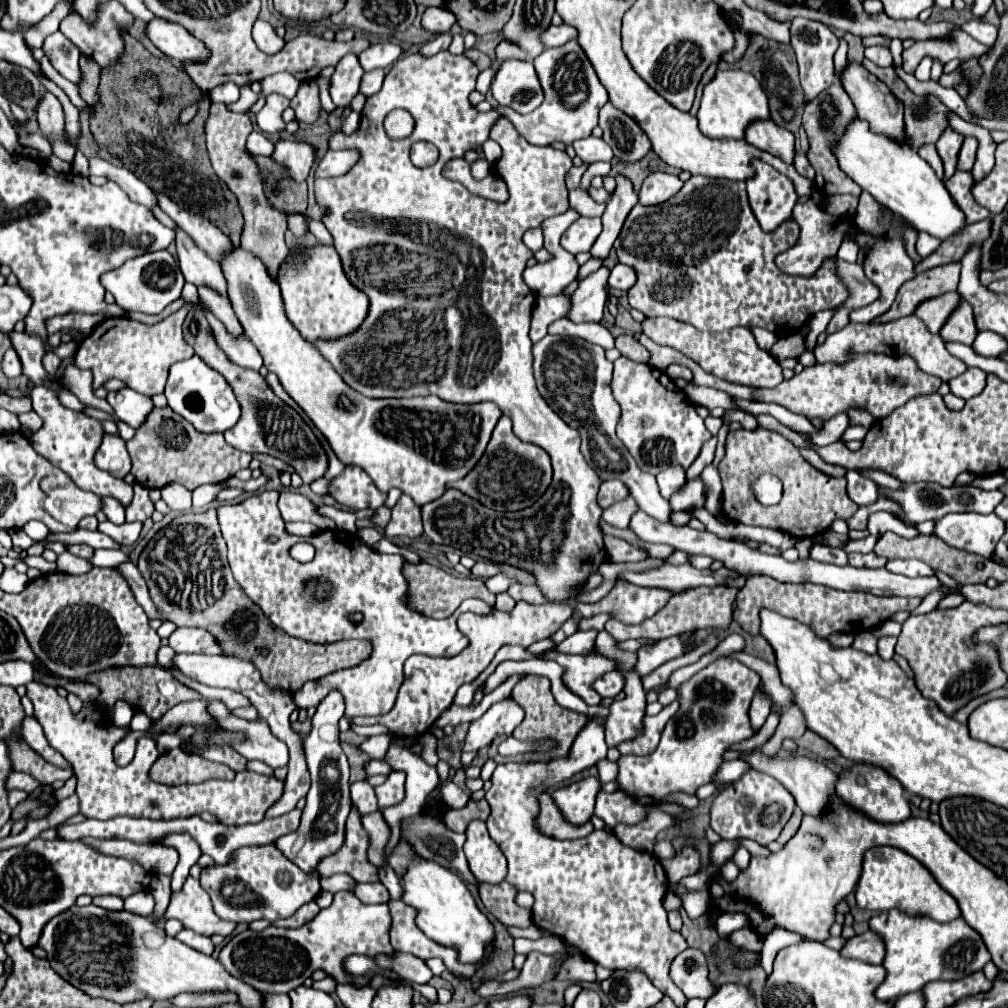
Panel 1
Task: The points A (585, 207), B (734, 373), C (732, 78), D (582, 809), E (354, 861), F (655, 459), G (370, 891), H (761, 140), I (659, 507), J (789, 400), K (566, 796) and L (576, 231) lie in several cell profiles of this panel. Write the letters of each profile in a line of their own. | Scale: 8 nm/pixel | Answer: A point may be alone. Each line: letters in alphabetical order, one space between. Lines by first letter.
A
B
C
D K
E
F
G
H
I
J
L

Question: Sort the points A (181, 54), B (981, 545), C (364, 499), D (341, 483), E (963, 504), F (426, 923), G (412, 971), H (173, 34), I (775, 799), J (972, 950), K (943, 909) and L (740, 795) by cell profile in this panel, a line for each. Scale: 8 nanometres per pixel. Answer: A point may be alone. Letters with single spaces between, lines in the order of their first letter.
A H
B
C D
E
F
G
I L
J
K

